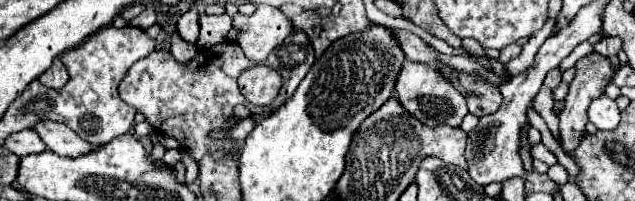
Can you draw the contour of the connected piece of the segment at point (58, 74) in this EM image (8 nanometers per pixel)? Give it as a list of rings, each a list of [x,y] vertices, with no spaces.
[[[54,59],[52,67],[50,67],[46,73],[42,73],[42,75],[38,77],[38,81],[40,81],[42,85],[46,85],[46,87],[60,89],[60,87],[64,87],[64,85],[68,83],[68,71],[66,71],[66,67],[64,67],[64,63],[62,63],[60,59]]]

